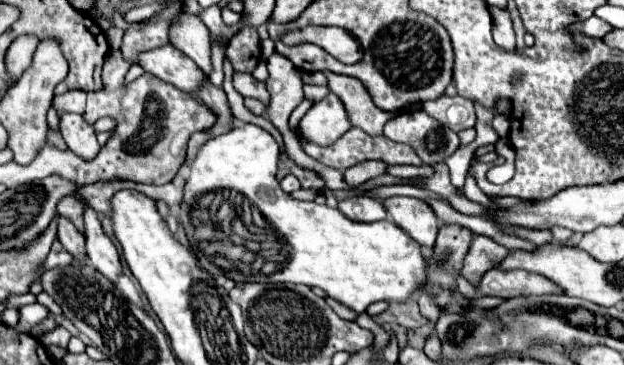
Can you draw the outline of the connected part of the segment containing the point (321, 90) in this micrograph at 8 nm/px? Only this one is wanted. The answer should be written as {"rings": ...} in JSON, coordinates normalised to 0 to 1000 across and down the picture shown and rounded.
{"rings":[[[489,236],[486,241],[489,247],[489,263],[492,263],[492,274],[514,274],[514,268],[521,268],[524,258],[527,258],[527,241],[524,236]]]}

